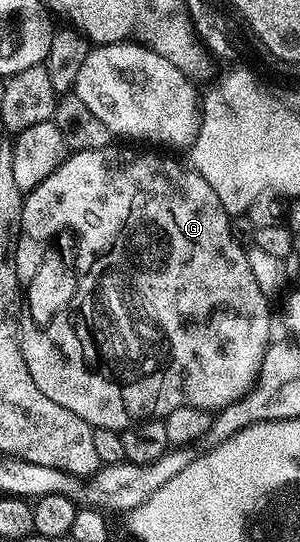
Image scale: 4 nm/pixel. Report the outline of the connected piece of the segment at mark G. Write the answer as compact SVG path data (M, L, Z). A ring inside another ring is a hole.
M109 145L102 149L94 149L93 151L74 151L65 158L63 163L58 165L58 169L54 173L50 173L50 177L46 177L46 181L42 181L42 185L38 185L34 190L27 192L24 197L24 234L20 236L18 241L18 253L16 254L16 268L18 269L18 277L21 284L27 285L31 278L34 277L36 268L40 264L46 252L49 250L48 242L55 237L59 231L64 231L69 227L76 234L76 267L75 271L75 287L73 296L66 304L65 308L52 321L44 326L24 325L20 328L20 348L24 350L24 360L30 369L30 377L34 377L34 385L38 385L38 389L42 389L42 393L46 393L46 397L50 397L50 401L58 401L58 405L62 405L62 409L70 409L70 413L78 413L78 417L82 417L89 425L95 428L104 428L121 432L125 427L132 427L134 424L147 421L150 419L163 420L164 416L174 413L174 409L182 409L183 407L193 407L194 409L202 409L203 411L217 412L222 410L226 405L230 405L234 401L238 401L244 396L248 390L256 384L256 378L260 372L260 366L264 360L264 349L270 342L272 327L268 324L268 303L269 296L265 295L262 289L258 289L258 281L254 281L254 273L250 273L250 265L248 264L248 251L245 250L238 240L232 236L232 222L224 206L218 201L218 193L214 193L214 189L210 189L210 185L206 185L206 181L191 166L183 167L180 163L175 163L172 159L163 159L163 154L152 153L156 155L135 155L132 151L123 151L117 145Z

